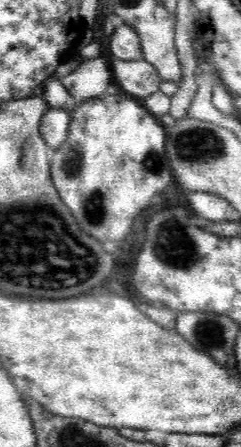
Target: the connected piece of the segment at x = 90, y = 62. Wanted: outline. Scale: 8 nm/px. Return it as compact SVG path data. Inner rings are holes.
M104 57L86 59L69 75L60 78L64 87L74 96L74 108L86 99L103 97L113 81L109 60Z

